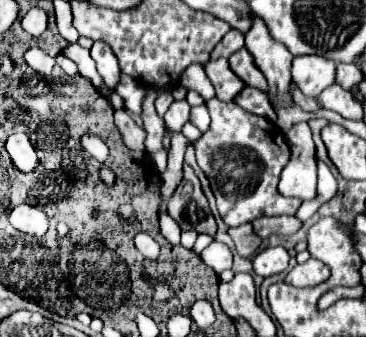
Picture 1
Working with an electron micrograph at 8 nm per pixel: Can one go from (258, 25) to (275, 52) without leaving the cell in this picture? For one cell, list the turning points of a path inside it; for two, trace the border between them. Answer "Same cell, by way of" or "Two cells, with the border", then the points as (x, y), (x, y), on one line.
Same cell, by way of (264, 42)

